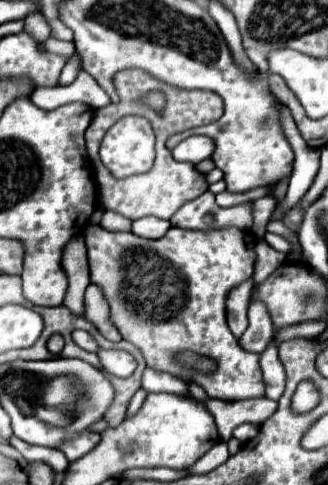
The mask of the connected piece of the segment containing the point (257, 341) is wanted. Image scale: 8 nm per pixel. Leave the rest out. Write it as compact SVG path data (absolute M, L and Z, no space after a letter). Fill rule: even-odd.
M262 301L250 303L248 319L250 319L250 325L244 331L244 335L240 337L240 345L246 351L262 353L274 339L274 325L272 325L272 319Z

